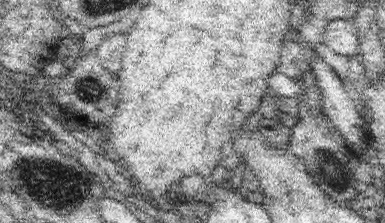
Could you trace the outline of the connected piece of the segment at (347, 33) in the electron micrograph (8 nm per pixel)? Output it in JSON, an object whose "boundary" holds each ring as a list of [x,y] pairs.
{"boundary":[[[347,17],[338,18],[328,24],[323,44],[330,46],[336,54],[352,56],[352,54],[356,54],[358,43],[357,28],[352,23],[352,20]]]}

